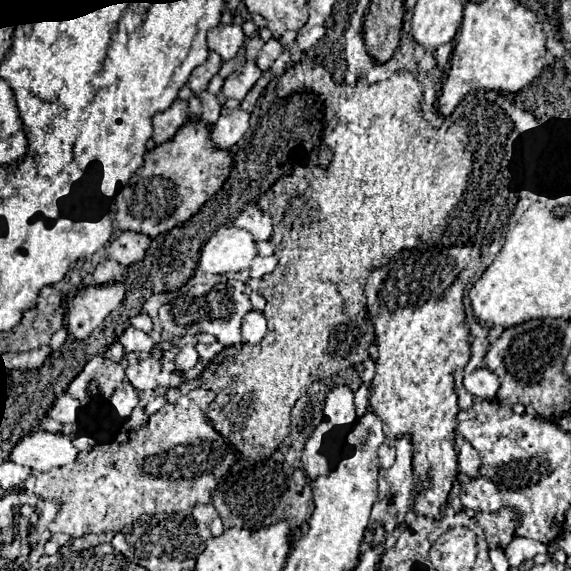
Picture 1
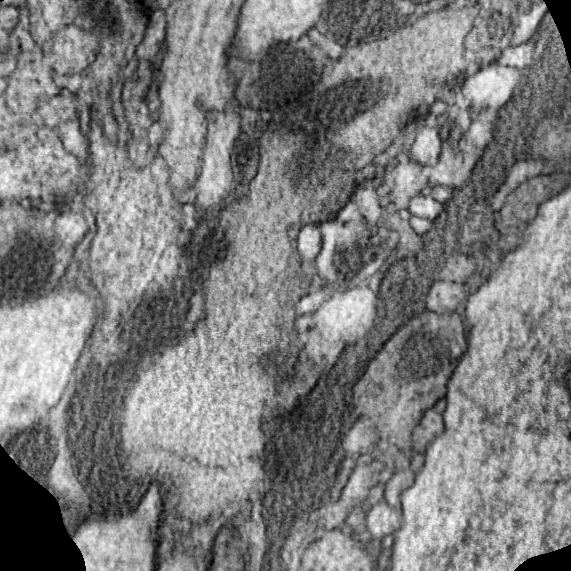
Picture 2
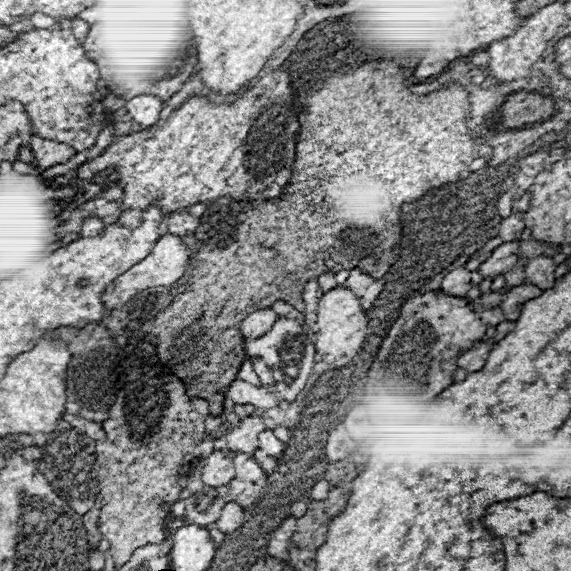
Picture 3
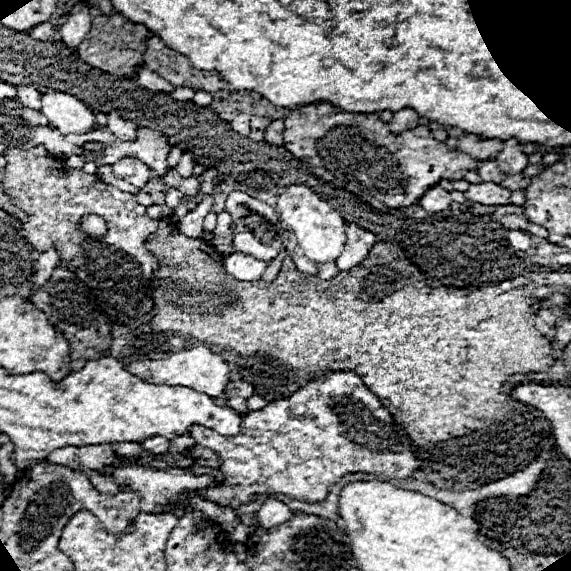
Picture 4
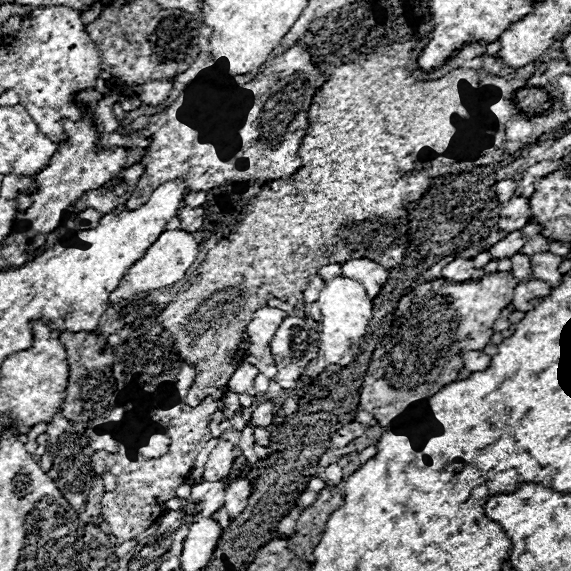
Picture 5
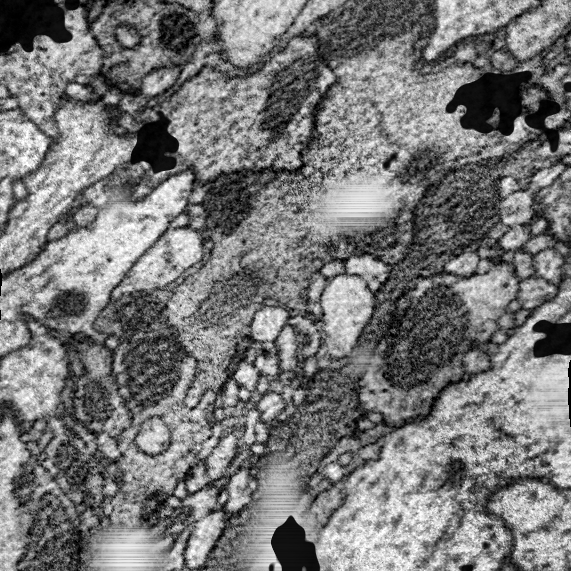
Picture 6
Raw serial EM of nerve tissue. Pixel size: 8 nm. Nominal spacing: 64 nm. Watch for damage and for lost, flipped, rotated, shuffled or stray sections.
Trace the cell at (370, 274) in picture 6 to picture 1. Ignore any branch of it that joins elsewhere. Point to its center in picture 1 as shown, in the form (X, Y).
(252, 218)

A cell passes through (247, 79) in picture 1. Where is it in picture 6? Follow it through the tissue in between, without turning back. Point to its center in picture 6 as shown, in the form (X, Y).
(514, 239)

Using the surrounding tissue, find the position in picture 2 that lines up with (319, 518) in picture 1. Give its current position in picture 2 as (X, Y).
(215, 62)

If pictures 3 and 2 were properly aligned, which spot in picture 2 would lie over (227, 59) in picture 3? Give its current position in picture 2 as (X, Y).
(56, 328)

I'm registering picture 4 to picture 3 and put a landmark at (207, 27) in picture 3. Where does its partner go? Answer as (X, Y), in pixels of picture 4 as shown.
(361, 544)

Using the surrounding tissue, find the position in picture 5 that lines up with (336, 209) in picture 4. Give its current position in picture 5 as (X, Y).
(368, 322)

